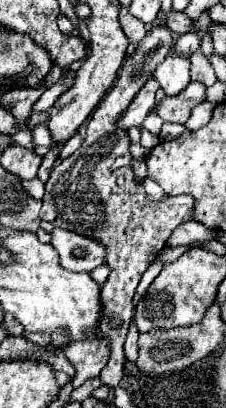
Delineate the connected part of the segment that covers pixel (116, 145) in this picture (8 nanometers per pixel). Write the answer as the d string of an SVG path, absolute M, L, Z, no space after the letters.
M153 27L147 31L145 39L137 45L135 53L127 57L117 85L105 95L99 103L93 119L87 125L87 135L73 155L63 159L57 167L53 167L51 177L45 183L45 197L41 207L41 219L53 223L55 227L75 231L79 235L87 235L95 239L107 249L105 263L111 273L107 281L101 285L101 317L99 317L99 333L109 339L111 355L109 363L101 371L99 379L103 385L117 387L123 377L123 341L127 335L127 327L133 317L133 293L139 285L145 269L155 261L155 257L165 247L169 235L175 227L185 221L191 221L193 199L191 195L165 197L161 201L147 201L143 185L133 181L133 171L129 169L129 137L127 131L119 131L115 127L115 119L123 113L123 107L133 101L139 87L151 77L151 71L165 59L173 45L171 31L167 27Z

